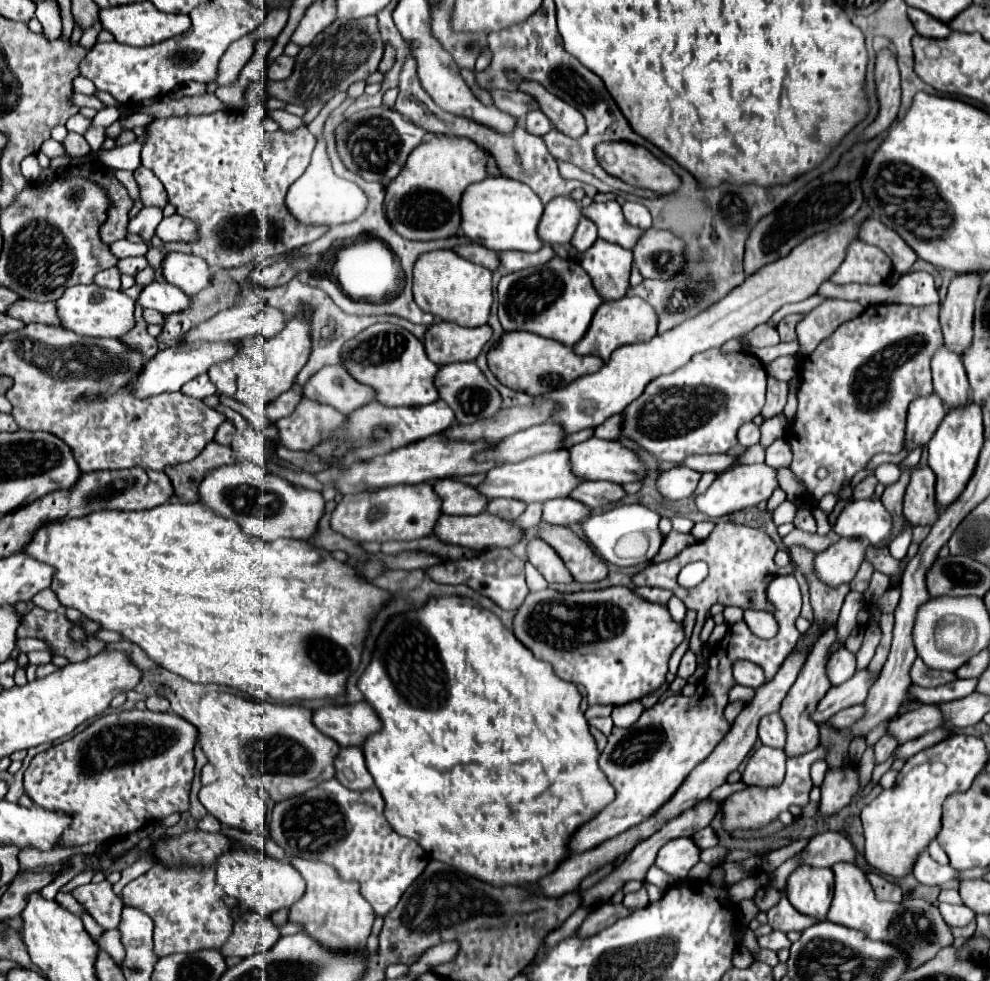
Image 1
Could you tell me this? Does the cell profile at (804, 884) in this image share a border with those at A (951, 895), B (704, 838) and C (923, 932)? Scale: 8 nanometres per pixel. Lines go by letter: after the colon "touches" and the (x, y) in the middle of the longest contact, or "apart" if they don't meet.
A: apart
B: apart
C: touches (832, 893)

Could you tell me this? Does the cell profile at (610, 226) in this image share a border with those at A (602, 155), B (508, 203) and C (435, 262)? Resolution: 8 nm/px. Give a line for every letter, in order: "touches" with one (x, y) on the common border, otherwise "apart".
A: apart
B: apart
C: apart

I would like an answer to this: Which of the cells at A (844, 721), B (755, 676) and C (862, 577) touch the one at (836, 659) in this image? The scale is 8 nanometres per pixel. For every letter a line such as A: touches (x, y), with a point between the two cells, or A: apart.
A: apart
B: apart
C: apart

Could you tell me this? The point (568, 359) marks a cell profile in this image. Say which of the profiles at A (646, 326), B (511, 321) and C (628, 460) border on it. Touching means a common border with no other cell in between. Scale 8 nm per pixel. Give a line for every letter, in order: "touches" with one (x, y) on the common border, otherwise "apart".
A: touches (588, 354)
B: touches (540, 335)
C: apart

